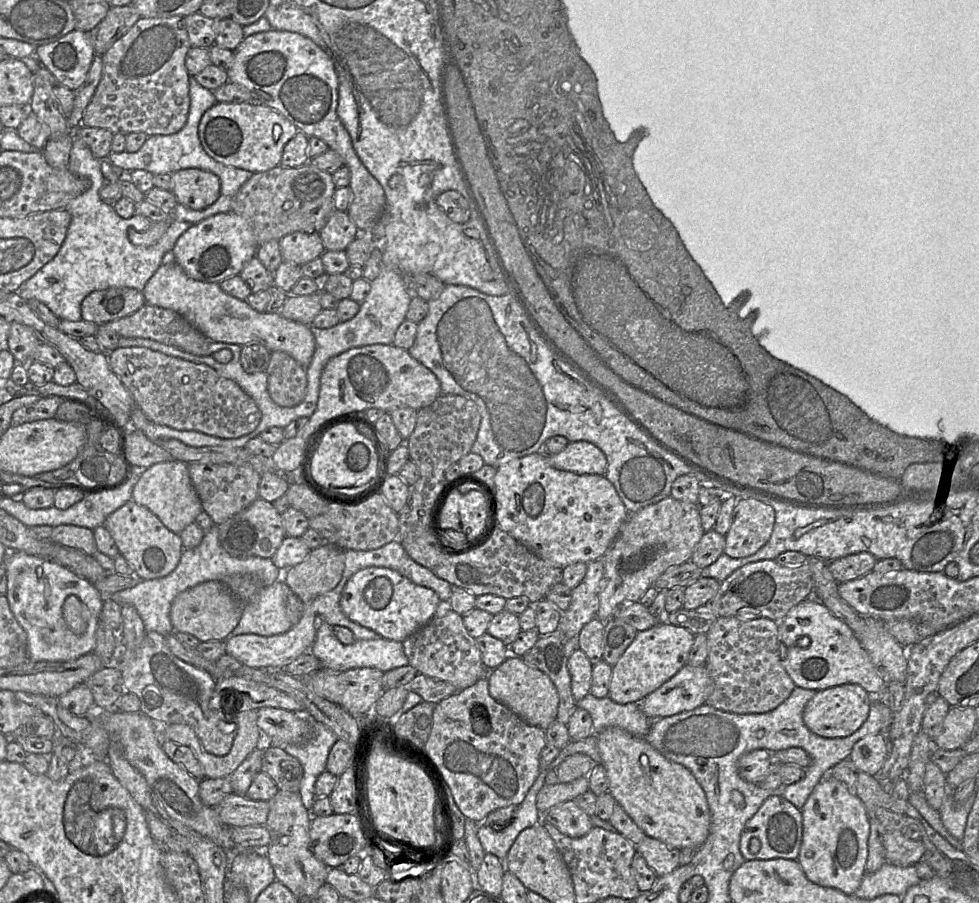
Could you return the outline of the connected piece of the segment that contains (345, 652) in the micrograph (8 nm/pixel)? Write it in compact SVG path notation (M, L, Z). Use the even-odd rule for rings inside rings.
M318 616L316 637L310 652L321 662L322 669L346 671L354 668L375 668L386 673L409 664L402 642L380 637L370 640L357 639L354 643L345 645L335 636L332 627L327 622L319 621Z

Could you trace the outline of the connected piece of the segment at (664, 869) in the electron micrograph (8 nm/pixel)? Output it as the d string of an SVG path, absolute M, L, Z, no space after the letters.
M645 836L636 846L636 852L641 854L657 877L668 874L679 866L680 850L649 836Z

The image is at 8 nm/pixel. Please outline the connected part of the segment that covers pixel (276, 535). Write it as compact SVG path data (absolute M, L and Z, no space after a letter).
M259 497L247 508L218 525L218 530L222 547L231 556L238 558L251 556L271 558L286 537L281 514L272 503Z

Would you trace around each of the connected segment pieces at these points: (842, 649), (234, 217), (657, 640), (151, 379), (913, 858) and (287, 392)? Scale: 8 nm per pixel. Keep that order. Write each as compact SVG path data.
M808 597L789 610L778 622L779 641L786 646L782 665L796 686L815 691L858 684L871 696L882 695L886 683L867 651L849 626L814 597Z
M233 212L218 213L194 224L177 240L173 254L176 262L193 279L220 283L239 275L245 265L256 257L259 243L250 223Z
M659 622L650 629L638 631L612 668L608 697L618 704L640 703L687 664L694 638L687 628L669 622Z
M118 347L107 354L112 371L131 393L135 404L153 422L176 430L198 431L219 438L239 438L253 432L262 419L255 401L234 381L220 376L213 368L147 347Z
M901 830L885 832L883 847L886 863L899 867L917 864L925 852L925 846L921 839L909 839Z
M271 352L266 369L268 392L277 405L294 407L304 400L308 384L306 369L286 352Z

